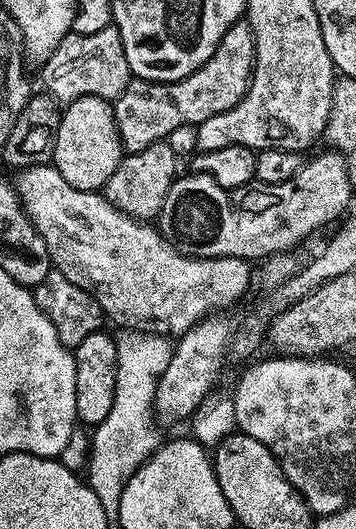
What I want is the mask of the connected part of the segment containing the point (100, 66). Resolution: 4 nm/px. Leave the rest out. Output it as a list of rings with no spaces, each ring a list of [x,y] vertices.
[[[112,24],[98,33],[68,33],[52,55],[42,62],[41,68],[41,79],[47,89],[46,94],[61,105],[71,104],[84,96],[115,101],[133,78],[119,31]]]

